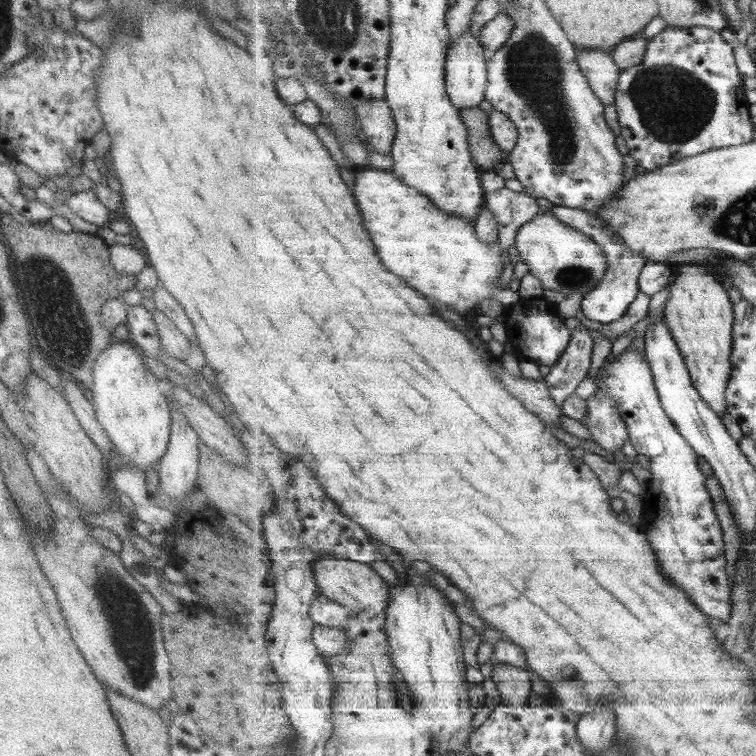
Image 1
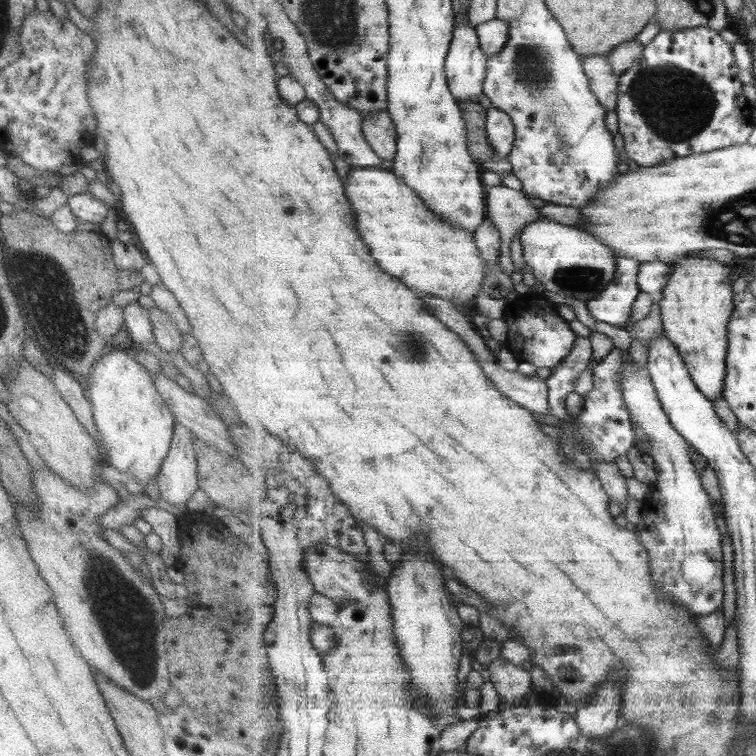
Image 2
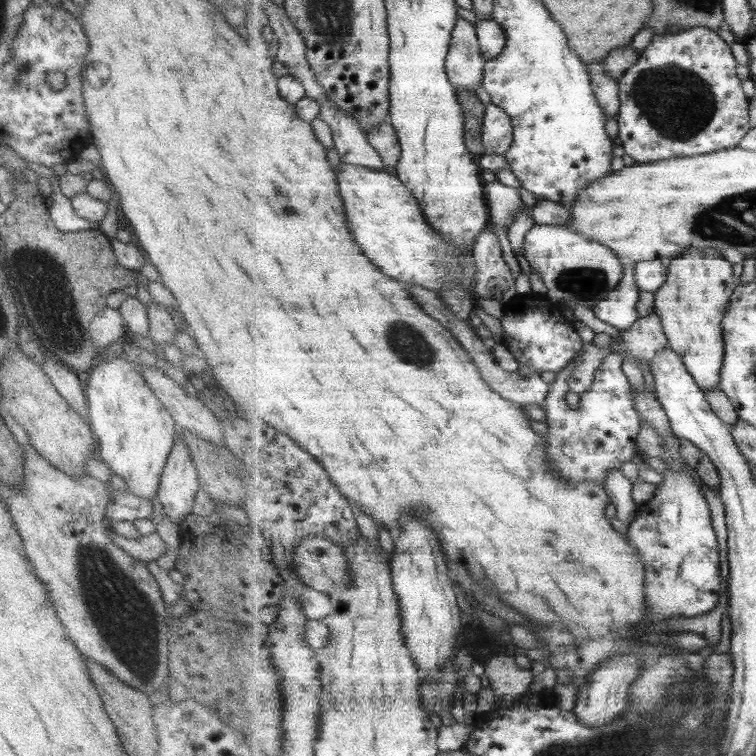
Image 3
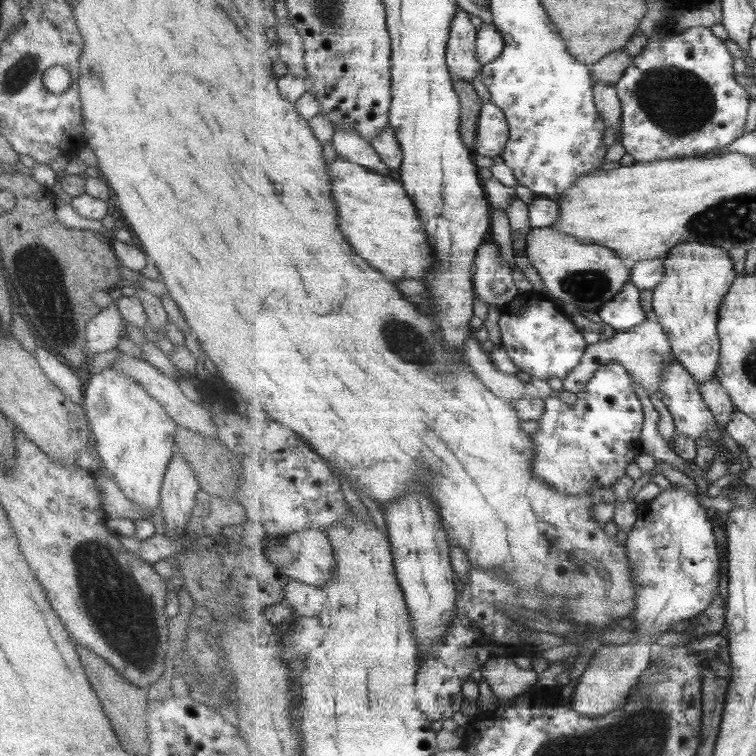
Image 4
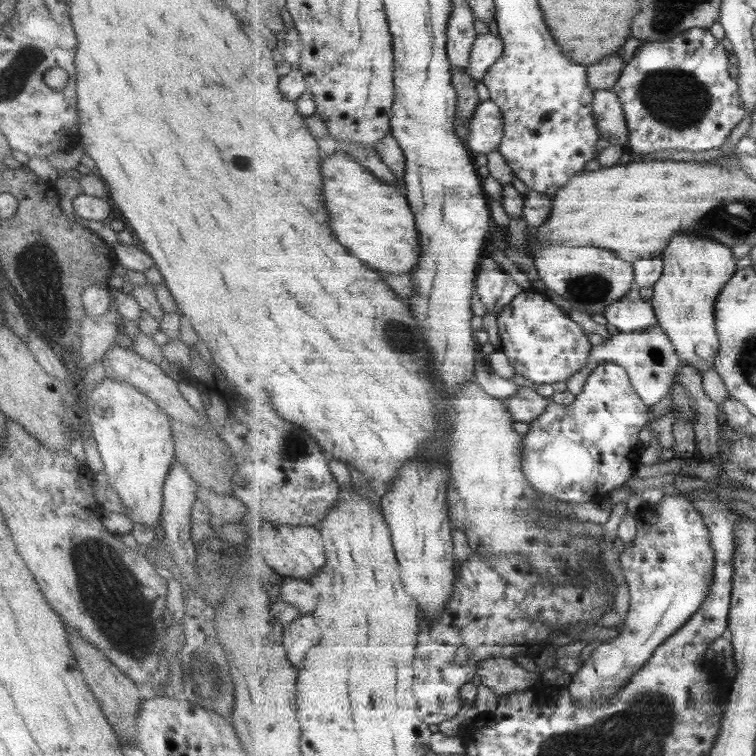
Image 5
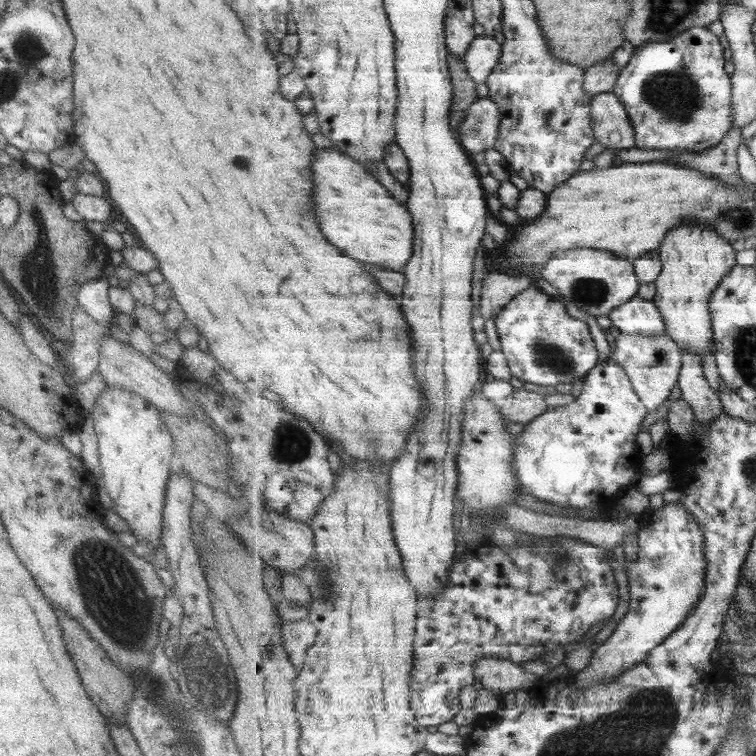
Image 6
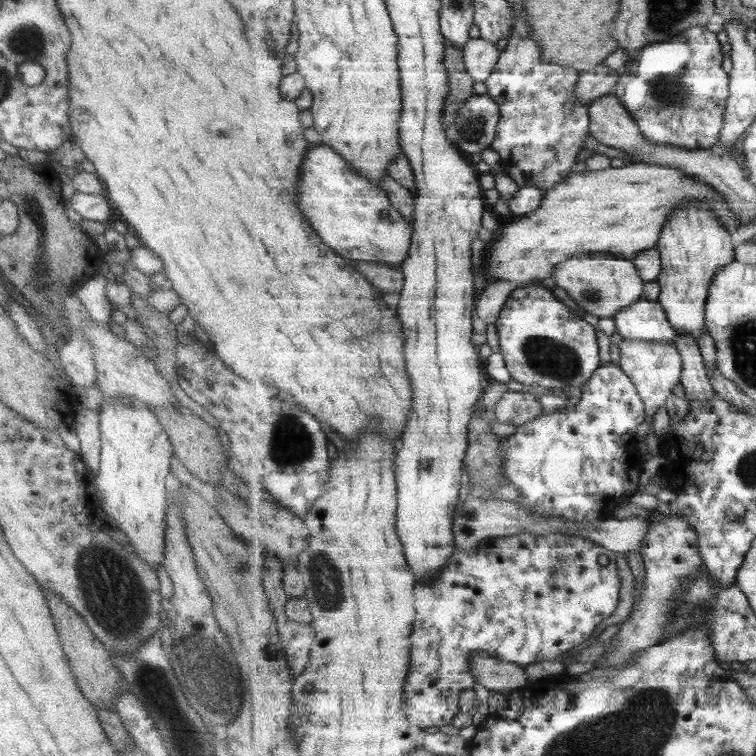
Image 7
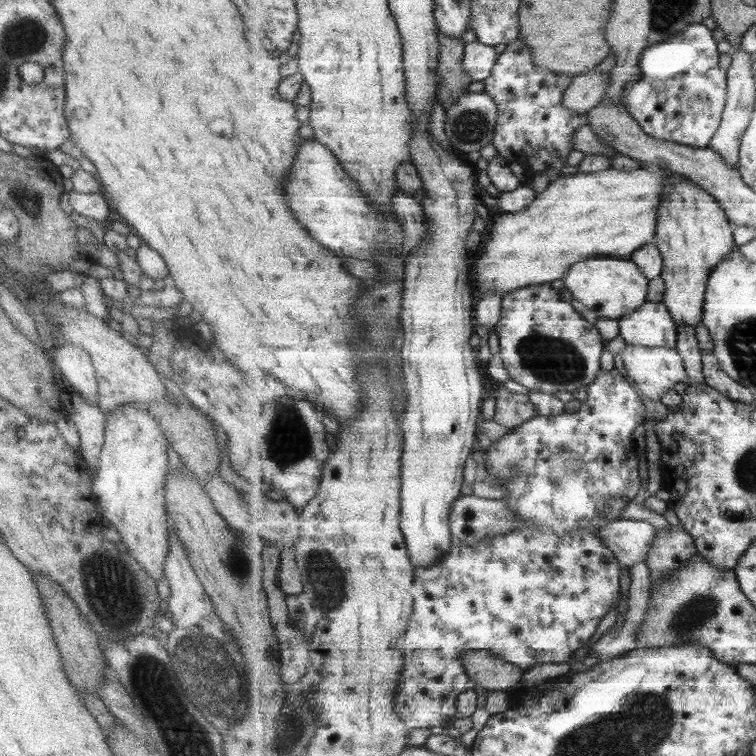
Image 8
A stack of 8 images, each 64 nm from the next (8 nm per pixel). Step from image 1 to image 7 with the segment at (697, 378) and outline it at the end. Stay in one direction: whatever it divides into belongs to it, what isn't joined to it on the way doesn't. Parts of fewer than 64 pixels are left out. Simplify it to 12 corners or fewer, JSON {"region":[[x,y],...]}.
{"region":[[694,200],[656,246],[658,301],[678,337],[708,332],[734,233]]}

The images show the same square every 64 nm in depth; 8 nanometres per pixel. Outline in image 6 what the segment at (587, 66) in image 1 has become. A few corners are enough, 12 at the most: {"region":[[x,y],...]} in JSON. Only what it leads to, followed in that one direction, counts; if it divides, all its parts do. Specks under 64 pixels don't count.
{"region":[[613,93],[592,101],[597,141],[638,148],[629,110]]}

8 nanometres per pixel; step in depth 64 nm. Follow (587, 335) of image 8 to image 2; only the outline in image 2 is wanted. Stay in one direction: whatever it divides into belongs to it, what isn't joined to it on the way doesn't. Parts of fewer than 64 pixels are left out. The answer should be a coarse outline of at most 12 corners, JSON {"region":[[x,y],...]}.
{"region":[[539,293],[511,301],[506,347],[552,369],[577,334]]}

